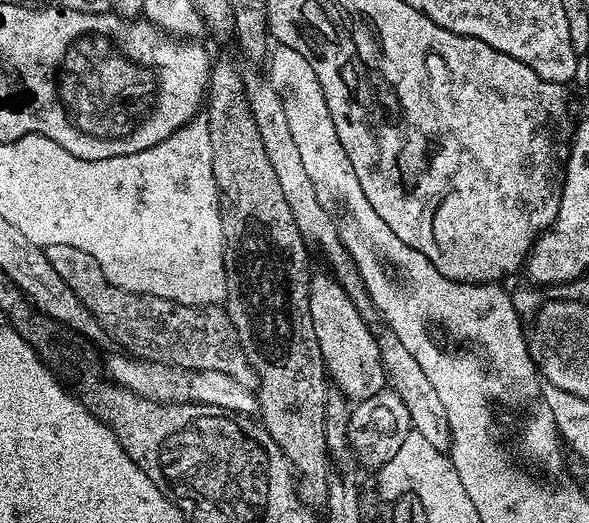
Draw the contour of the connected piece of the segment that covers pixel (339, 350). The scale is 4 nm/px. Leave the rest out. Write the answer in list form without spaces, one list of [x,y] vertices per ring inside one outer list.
[[[312,274],[309,317],[313,317],[313,333],[317,333],[317,345],[321,345],[323,366],[327,369],[330,382],[351,401],[373,397],[382,391],[385,376],[376,332],[367,328],[368,320],[358,311],[357,305],[332,274]]]

